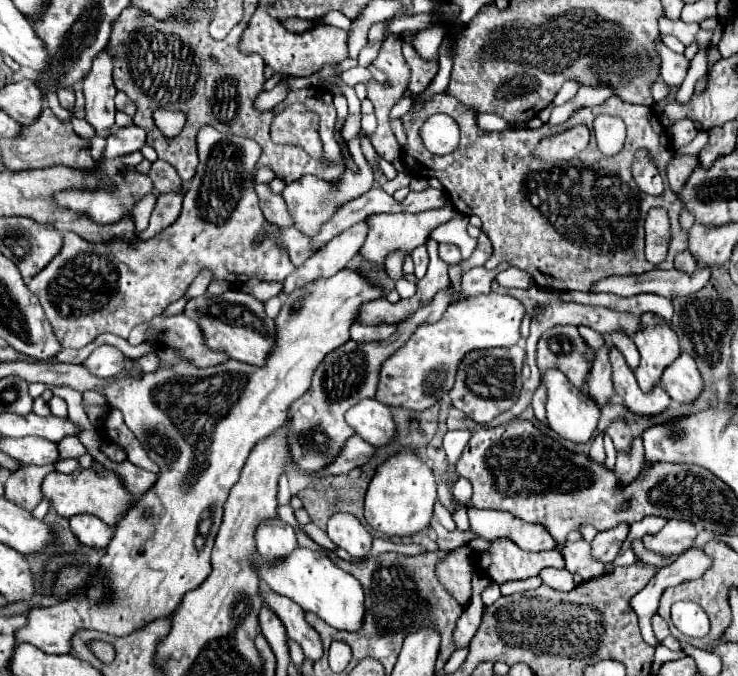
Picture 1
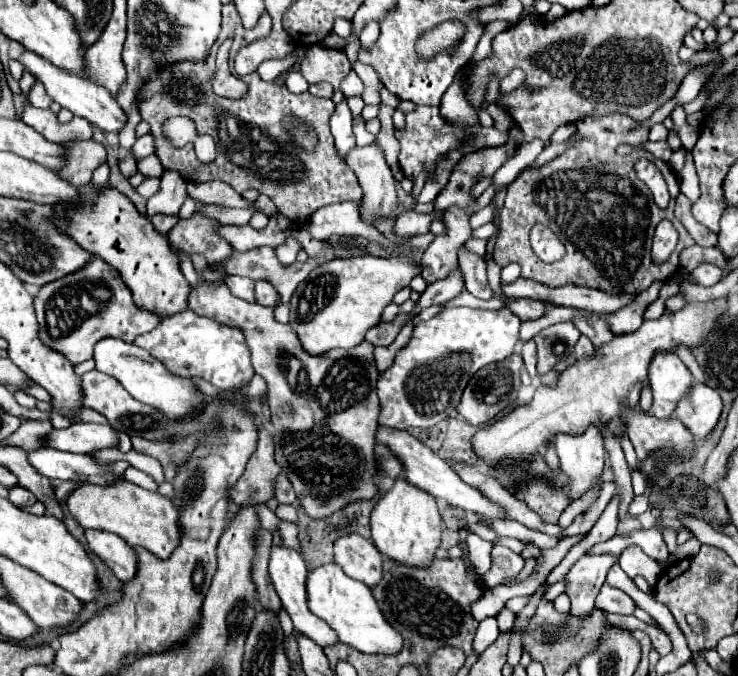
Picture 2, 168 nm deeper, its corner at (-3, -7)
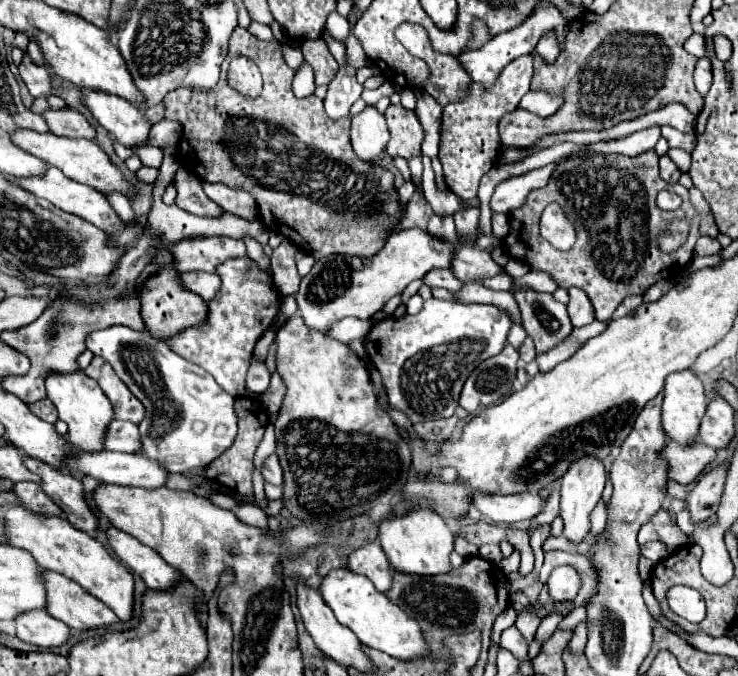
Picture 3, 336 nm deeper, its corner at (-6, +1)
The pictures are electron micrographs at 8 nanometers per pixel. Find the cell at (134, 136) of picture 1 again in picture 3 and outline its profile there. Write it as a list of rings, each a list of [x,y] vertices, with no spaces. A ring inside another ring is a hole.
[[[161,120],[151,126],[147,144],[157,146],[157,148],[171,148],[171,146],[177,146],[179,138],[181,138],[179,124],[171,122],[171,120]]]

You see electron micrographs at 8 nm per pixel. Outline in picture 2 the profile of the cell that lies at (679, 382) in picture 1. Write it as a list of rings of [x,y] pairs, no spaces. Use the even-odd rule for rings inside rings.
[[[694,384],[692,392],[678,404],[676,418],[692,432],[694,438],[706,440],[716,428],[722,414],[718,392],[704,384]]]

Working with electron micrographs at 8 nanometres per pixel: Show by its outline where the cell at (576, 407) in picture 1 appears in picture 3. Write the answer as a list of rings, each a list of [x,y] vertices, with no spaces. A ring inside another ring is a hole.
[[[591,456],[577,458],[575,462],[571,462],[569,470],[565,472],[563,484],[561,484],[561,518],[565,522],[563,536],[569,538],[571,542],[583,542],[587,538],[589,514],[595,508],[595,504],[601,500],[605,480],[607,480],[607,474],[605,474],[603,462],[599,458],[591,458]]]

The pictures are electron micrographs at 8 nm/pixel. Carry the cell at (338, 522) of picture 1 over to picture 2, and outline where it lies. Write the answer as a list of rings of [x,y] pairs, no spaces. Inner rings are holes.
[[[348,534],[334,542],[334,562],[350,578],[358,578],[370,588],[382,578],[382,554],[372,540],[358,534]]]

